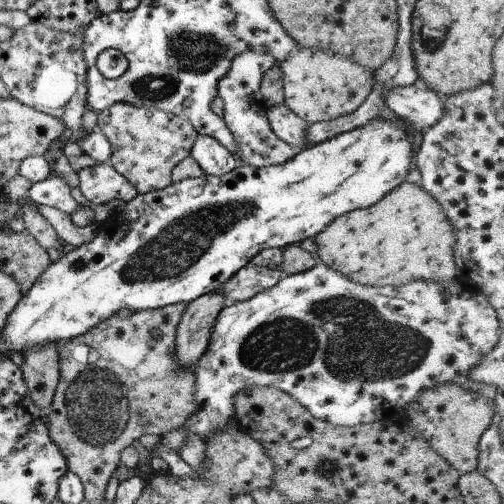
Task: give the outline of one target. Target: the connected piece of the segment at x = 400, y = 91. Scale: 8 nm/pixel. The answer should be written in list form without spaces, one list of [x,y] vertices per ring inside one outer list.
[[[414,83],[397,88],[391,86],[383,92],[383,104],[393,111],[397,119],[411,124],[419,132],[433,126],[445,110],[442,99],[435,92],[428,87],[415,88]]]

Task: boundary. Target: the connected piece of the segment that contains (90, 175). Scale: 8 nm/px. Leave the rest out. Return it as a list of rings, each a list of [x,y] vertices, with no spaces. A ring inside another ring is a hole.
[[[105,162],[79,169],[76,177],[81,194],[91,204],[109,202],[122,205],[137,194],[127,179],[117,174],[113,167]]]

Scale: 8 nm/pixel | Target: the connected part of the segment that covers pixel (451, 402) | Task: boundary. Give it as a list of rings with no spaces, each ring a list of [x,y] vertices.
[[[445,382],[421,390],[419,396],[407,404],[403,413],[407,415],[409,426],[429,444],[435,454],[446,460],[458,473],[465,474],[476,470],[478,440],[491,423],[493,410],[493,399],[475,394],[453,382]]]

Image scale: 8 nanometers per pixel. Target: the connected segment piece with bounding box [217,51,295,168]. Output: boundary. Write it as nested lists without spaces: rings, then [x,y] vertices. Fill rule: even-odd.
[[[241,52],[231,60],[229,70],[217,83],[217,95],[223,102],[221,120],[235,140],[239,164],[255,168],[283,164],[289,158],[293,158],[295,153],[294,148],[271,132],[269,122],[262,111],[266,105],[259,92],[259,85],[264,72],[276,63],[270,54]]]

